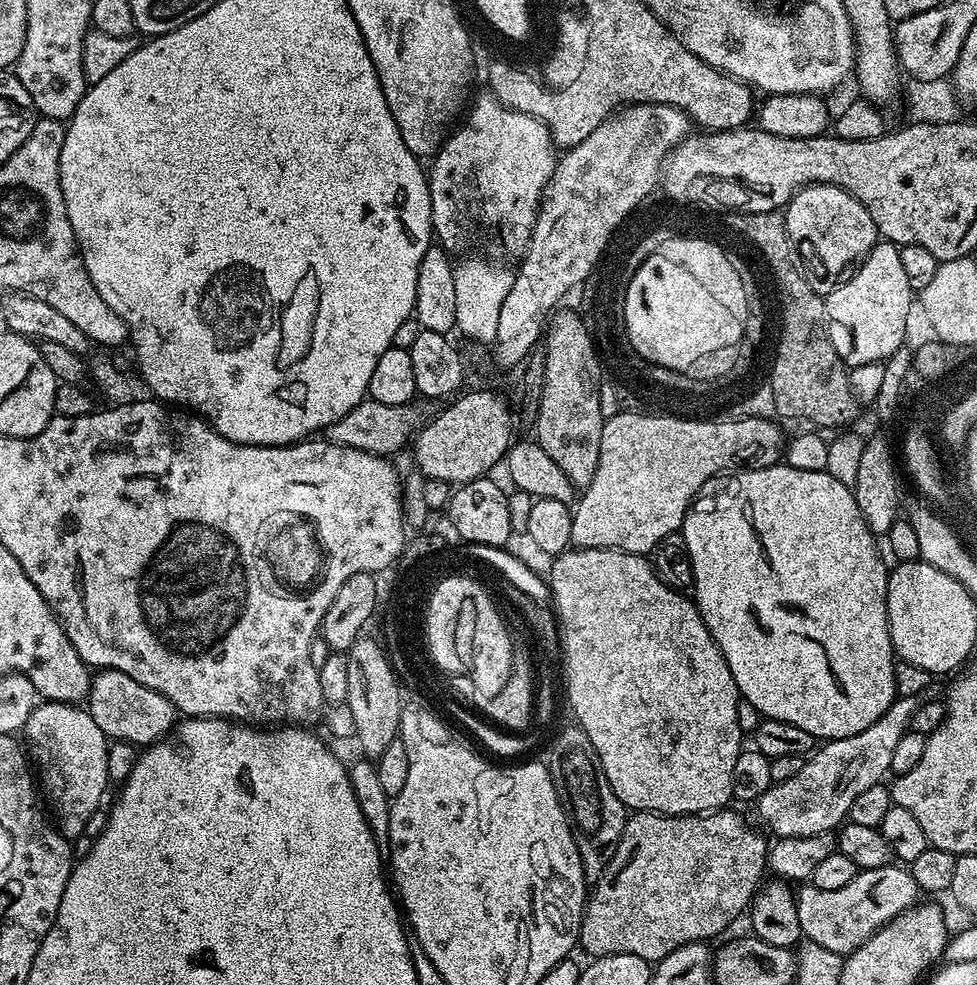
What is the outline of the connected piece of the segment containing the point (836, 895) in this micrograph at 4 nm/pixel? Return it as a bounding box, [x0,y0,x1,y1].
[796,863,922,958]

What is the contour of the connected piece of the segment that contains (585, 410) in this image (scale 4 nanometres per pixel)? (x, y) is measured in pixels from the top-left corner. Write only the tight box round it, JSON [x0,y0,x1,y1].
[534,315,605,490]

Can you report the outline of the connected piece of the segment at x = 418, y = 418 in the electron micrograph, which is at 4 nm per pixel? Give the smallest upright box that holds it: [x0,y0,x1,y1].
[328,398,433,458]

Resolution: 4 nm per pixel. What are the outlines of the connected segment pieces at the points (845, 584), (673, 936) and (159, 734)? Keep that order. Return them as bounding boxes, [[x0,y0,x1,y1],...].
[[682,462,897,742],[578,810,770,962],[86,668,178,746]]

